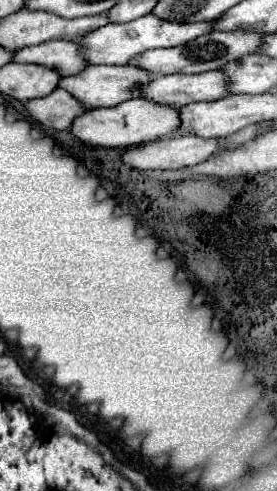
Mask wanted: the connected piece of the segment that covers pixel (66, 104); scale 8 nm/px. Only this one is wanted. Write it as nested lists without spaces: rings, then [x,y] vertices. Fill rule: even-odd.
[[[53,90],[45,98],[35,98],[25,104],[25,110],[43,126],[53,130],[69,130],[73,118],[85,112],[77,98],[71,98],[65,90]]]

